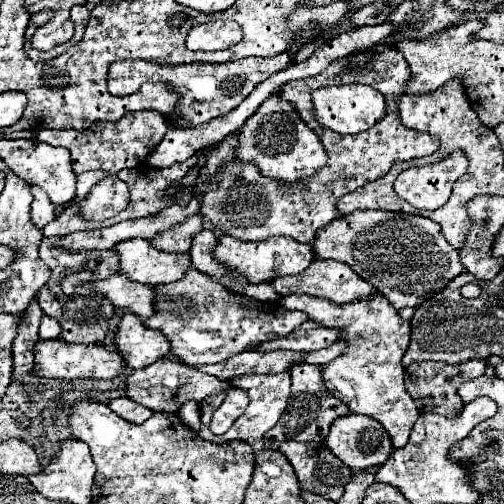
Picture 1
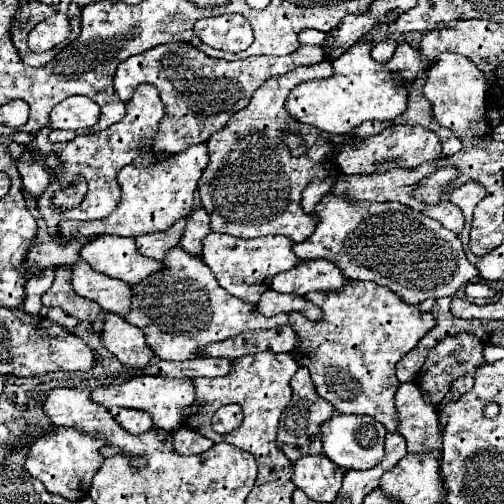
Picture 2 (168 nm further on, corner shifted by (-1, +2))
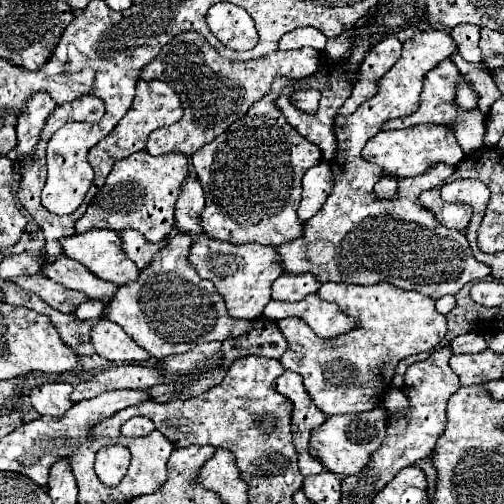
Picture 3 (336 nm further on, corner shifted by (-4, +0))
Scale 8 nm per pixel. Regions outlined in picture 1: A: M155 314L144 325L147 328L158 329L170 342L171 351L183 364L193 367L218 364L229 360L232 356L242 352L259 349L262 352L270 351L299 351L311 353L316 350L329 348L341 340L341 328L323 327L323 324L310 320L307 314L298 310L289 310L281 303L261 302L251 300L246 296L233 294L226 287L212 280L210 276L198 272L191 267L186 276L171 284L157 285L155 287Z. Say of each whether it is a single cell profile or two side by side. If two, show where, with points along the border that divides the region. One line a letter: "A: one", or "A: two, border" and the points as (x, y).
A: two, border (309, 319), (303, 321), (288, 335), (266, 340), (257, 347)

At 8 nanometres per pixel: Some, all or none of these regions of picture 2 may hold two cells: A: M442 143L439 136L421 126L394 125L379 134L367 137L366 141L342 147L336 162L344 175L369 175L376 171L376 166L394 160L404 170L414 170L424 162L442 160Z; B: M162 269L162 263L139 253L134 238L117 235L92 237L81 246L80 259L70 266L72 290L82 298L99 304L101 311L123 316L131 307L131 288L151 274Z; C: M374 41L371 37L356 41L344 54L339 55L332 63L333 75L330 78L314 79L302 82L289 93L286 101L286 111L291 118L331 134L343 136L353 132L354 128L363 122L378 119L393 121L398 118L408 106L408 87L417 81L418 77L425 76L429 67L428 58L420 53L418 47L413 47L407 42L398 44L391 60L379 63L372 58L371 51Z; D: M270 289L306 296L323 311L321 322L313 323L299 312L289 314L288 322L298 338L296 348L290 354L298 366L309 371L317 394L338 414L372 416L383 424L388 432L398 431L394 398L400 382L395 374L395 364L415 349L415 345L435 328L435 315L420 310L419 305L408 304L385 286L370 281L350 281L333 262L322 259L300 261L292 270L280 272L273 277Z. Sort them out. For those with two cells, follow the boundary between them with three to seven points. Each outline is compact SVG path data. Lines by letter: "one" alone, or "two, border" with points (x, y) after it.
A: one
B: two, border (80, 259), (86, 261), (98, 271), (126, 282), (131, 287)
C: one
D: two, border (350, 281), (337, 290), (311, 291), (305, 295)

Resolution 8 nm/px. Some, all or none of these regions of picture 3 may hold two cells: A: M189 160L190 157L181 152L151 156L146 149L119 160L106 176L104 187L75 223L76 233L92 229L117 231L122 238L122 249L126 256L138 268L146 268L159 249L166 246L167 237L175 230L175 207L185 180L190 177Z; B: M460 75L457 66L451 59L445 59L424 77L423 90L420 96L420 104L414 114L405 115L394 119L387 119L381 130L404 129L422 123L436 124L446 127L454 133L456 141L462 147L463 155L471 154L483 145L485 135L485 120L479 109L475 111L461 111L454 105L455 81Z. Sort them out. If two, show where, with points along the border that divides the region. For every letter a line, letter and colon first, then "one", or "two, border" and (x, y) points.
A: two, border (118, 232), (126, 228), (133, 228), (150, 242), (155, 243), (166, 239)
B: one

